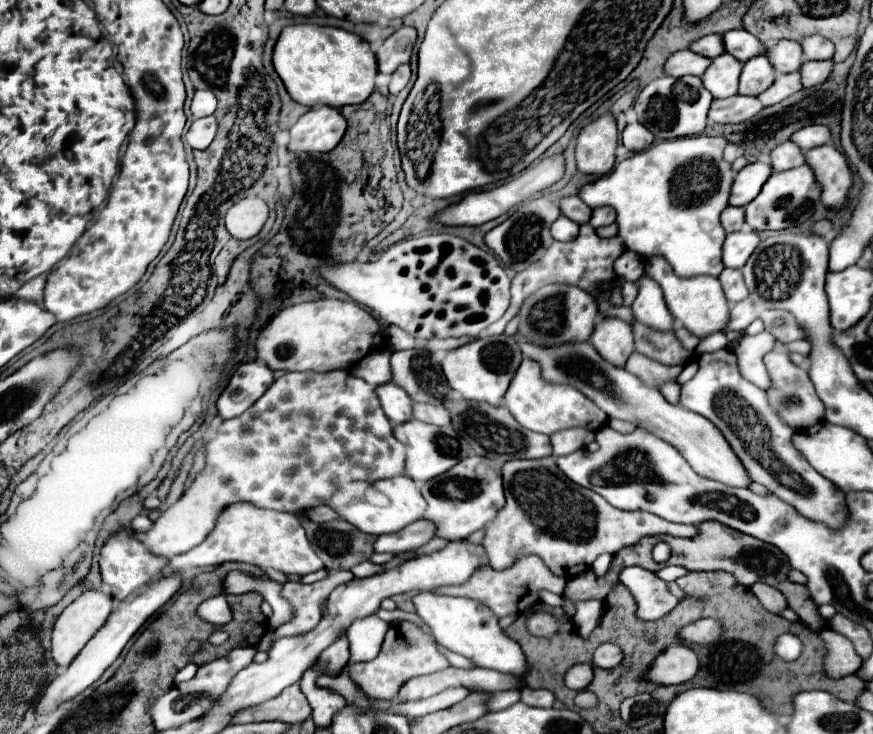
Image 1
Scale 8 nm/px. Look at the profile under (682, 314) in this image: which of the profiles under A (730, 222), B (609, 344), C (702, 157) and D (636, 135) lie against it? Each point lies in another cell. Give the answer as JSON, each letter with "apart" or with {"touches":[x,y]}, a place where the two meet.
{"A":"apart","B":"apart","C":{"touches":[674,271]},"D":"apart"}

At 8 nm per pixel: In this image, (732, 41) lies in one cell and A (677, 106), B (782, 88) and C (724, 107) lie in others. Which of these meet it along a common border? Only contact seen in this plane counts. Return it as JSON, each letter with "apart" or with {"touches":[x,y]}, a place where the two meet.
{"A":"apart","B":"apart","C":"apart"}

